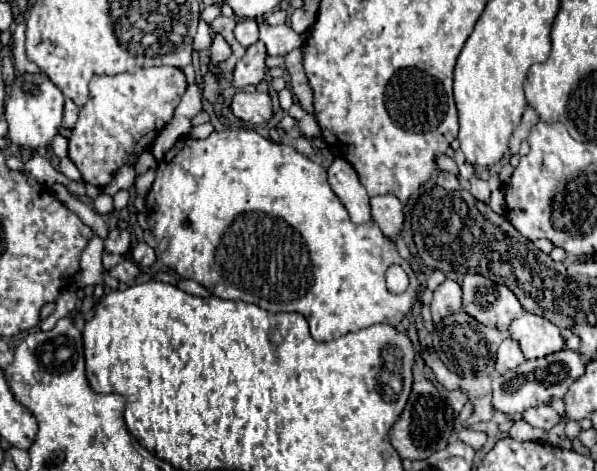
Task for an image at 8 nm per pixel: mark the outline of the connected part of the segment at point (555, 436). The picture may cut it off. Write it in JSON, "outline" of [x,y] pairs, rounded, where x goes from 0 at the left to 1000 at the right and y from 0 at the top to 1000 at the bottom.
{"outline":[[[943,894],[936,902],[930,902],[923,915],[916,915],[913,941],[923,949],[933,949],[933,953],[943,953],[943,958],[960,958],[960,941],[946,924],[946,898]]]}

